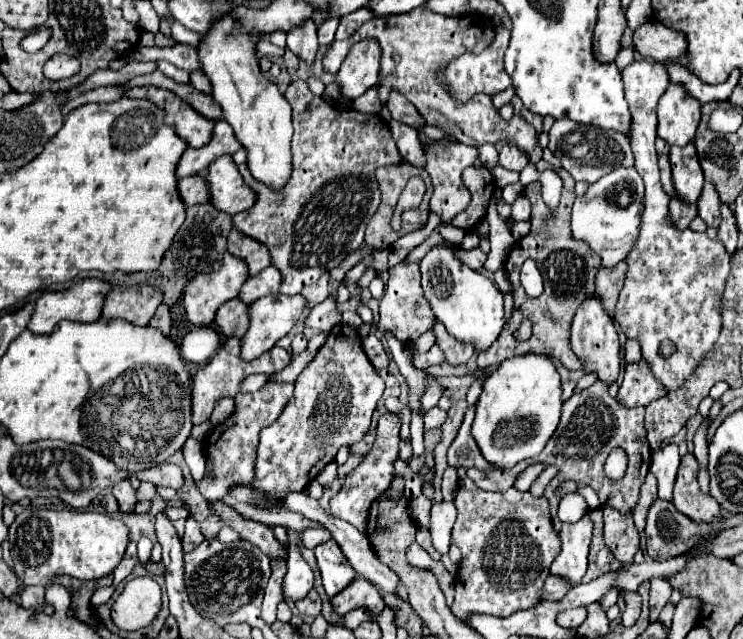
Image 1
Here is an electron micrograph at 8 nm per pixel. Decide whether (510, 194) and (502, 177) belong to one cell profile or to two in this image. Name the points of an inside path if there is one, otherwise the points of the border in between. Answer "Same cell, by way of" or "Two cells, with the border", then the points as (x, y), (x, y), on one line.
Two cells, with the border (507, 186), (509, 184), (520, 181)

